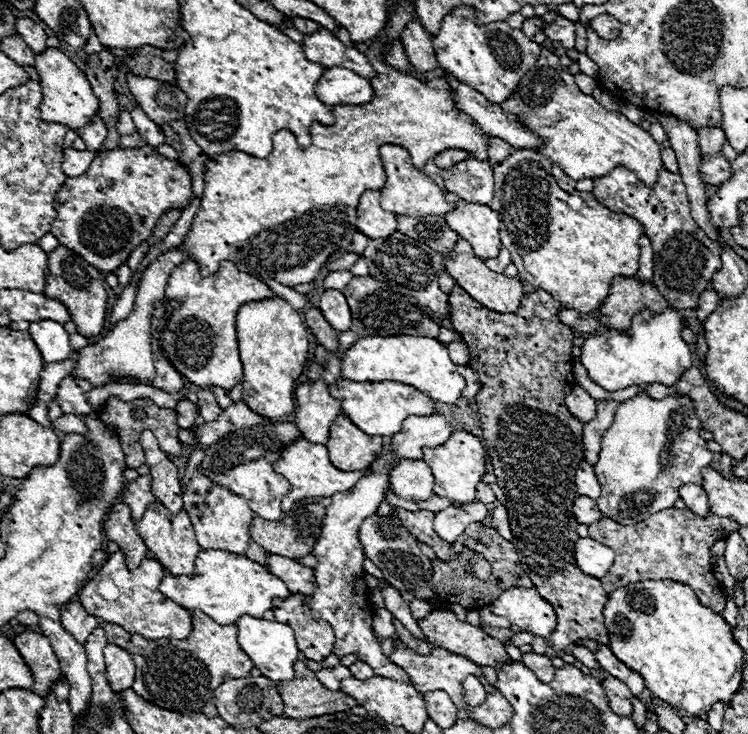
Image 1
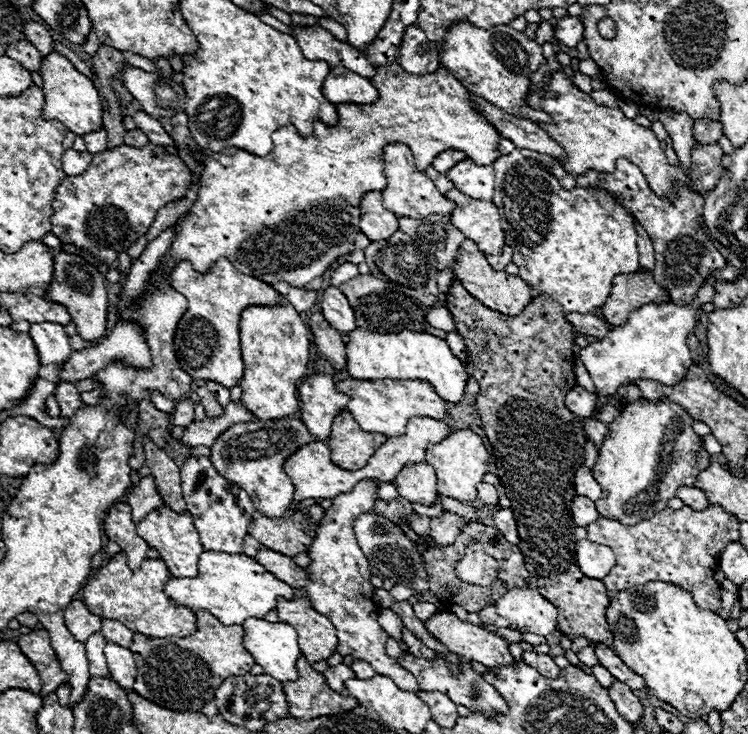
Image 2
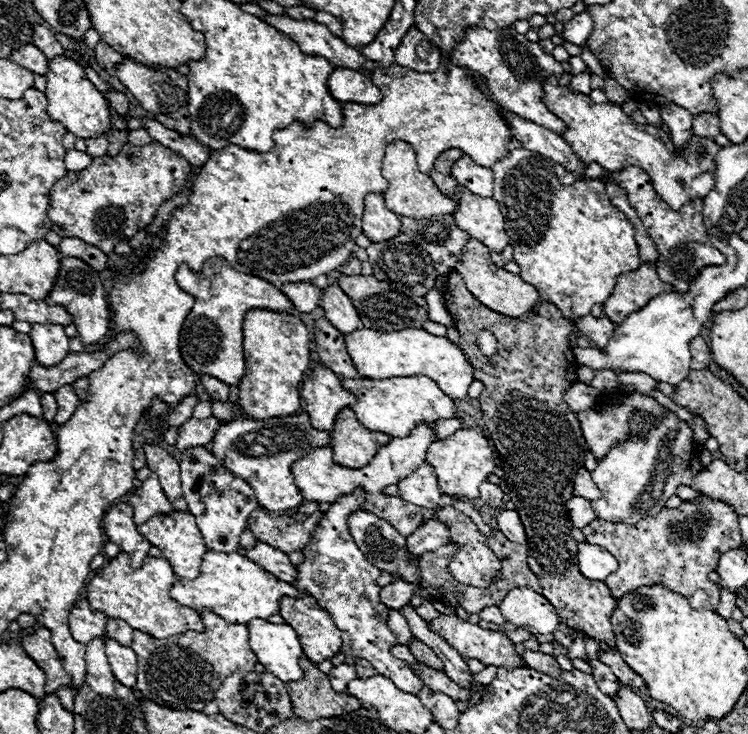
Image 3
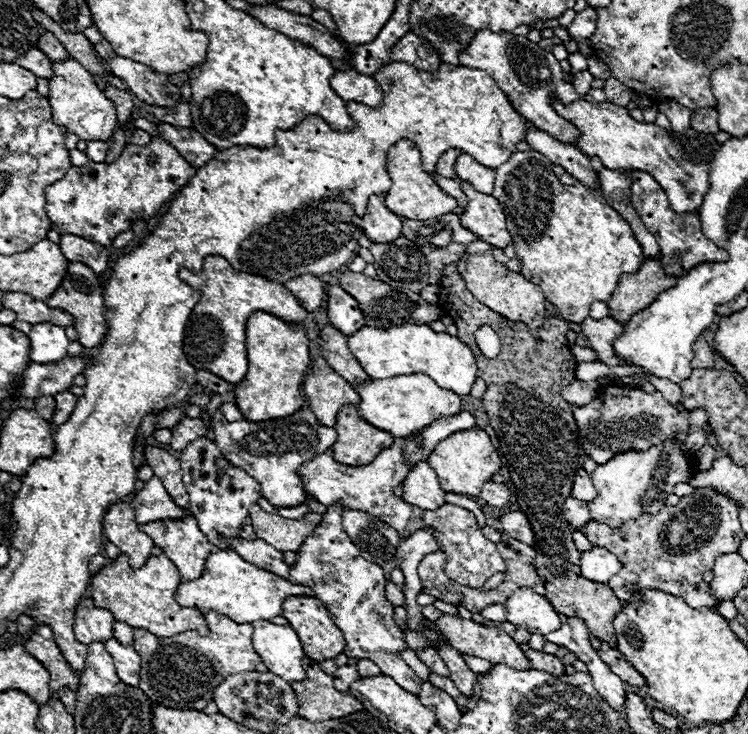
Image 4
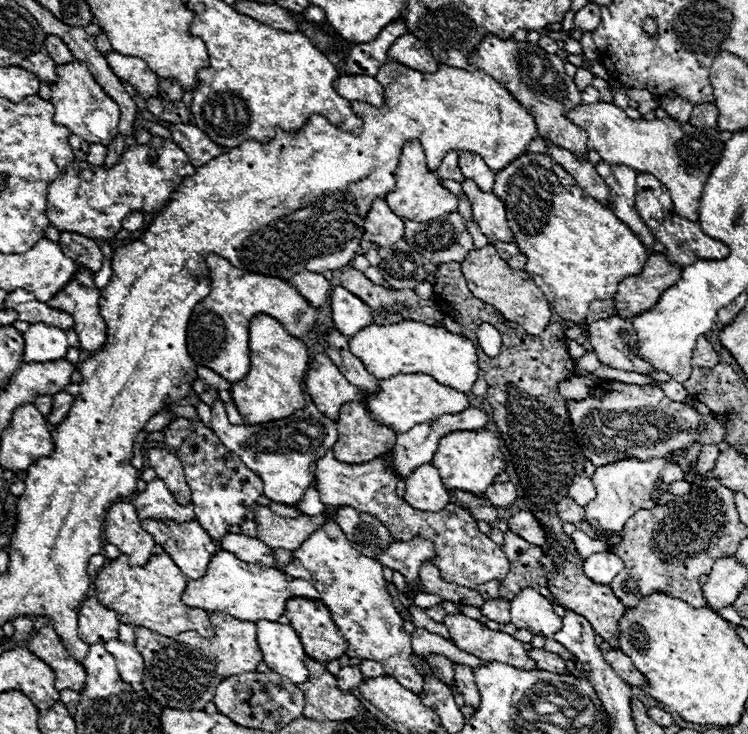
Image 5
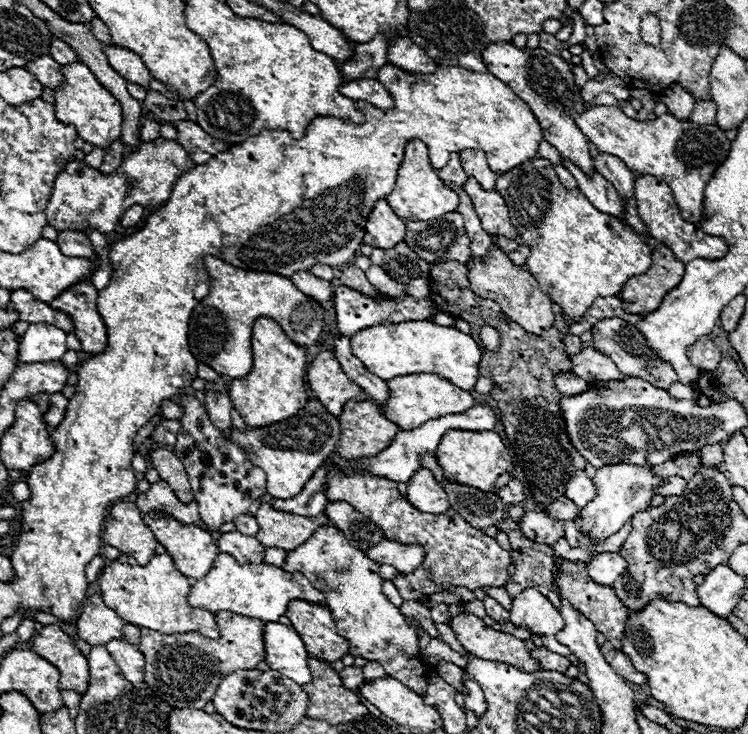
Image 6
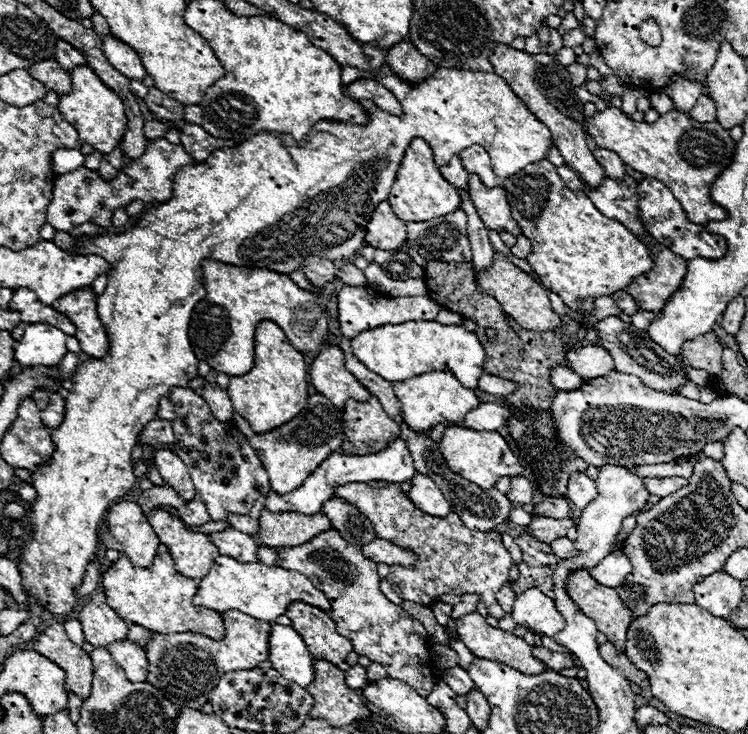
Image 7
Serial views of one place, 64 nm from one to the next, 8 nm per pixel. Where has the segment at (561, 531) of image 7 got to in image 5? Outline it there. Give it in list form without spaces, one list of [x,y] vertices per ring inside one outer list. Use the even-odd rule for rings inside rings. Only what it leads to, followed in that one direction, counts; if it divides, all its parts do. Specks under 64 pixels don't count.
[[[520,510],[516,514],[512,514],[508,518],[508,528],[510,532],[514,532],[516,536],[528,540],[530,544],[536,544],[536,546],[544,546],[546,544],[546,538],[544,538],[544,532],[540,528],[540,524],[536,522],[536,518],[526,512],[526,510]]]

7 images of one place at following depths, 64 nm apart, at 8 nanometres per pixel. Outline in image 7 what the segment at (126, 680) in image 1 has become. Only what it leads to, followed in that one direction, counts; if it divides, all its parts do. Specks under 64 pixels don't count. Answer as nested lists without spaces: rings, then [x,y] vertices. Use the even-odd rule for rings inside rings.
[[[114,640],[112,644],[106,646],[112,658],[124,668],[126,678],[136,682],[146,682],[146,672],[148,672],[148,658],[144,648],[136,646],[130,640]]]

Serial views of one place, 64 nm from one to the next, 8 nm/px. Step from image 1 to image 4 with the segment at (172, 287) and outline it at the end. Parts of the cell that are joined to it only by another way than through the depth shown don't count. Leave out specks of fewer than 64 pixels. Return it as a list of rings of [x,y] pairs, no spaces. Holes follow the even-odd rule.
[[[210,256],[204,260],[202,272],[188,272],[184,282],[202,292],[200,302],[194,306],[184,338],[184,354],[190,364],[202,364],[200,370],[208,370],[228,384],[238,384],[246,376],[246,320],[252,312],[264,310],[288,322],[288,318],[300,322],[306,318],[306,310],[300,302],[282,286],[262,276],[236,272],[224,258]]]

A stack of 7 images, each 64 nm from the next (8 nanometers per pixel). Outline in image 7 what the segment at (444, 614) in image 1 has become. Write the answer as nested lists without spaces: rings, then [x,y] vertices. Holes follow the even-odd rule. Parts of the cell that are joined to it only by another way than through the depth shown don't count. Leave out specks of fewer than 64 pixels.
[[[478,612],[460,616],[454,622],[456,622],[458,638],[468,646],[468,650],[474,656],[480,656],[480,658],[486,658],[486,660],[496,660],[496,662],[502,662],[502,664],[508,664],[508,666],[516,668],[518,672],[528,672],[528,674],[536,674],[536,672],[544,672],[546,670],[546,666],[538,658],[532,656],[532,646],[528,646],[522,638],[518,638],[518,636],[510,634],[510,632],[504,632],[500,628],[488,626],[486,620]]]

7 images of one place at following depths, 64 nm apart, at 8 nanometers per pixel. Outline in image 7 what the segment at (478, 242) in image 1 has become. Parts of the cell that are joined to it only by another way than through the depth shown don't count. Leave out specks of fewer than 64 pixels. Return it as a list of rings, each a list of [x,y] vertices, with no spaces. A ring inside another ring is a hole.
[[[470,176],[468,178],[468,194],[476,206],[476,212],[482,220],[482,224],[488,230],[510,232],[516,238],[522,234],[520,226],[512,220],[510,204],[506,200],[506,192],[502,186],[484,188],[484,184],[480,184],[478,176]]]

